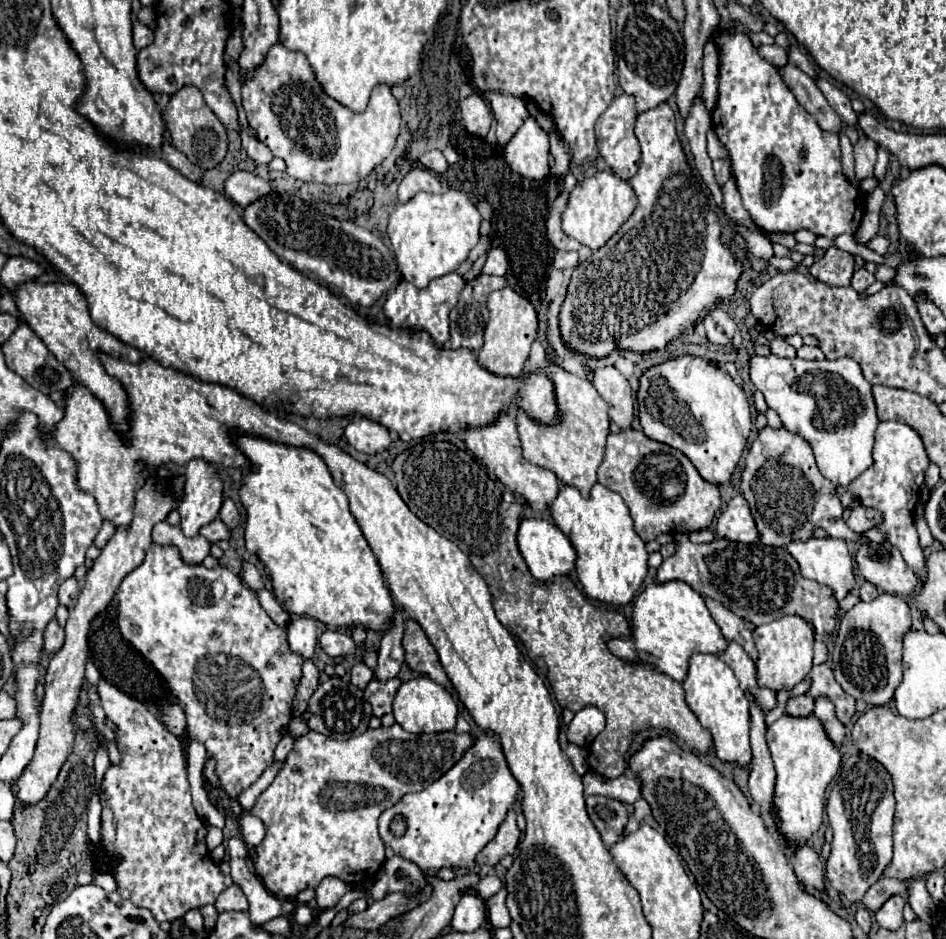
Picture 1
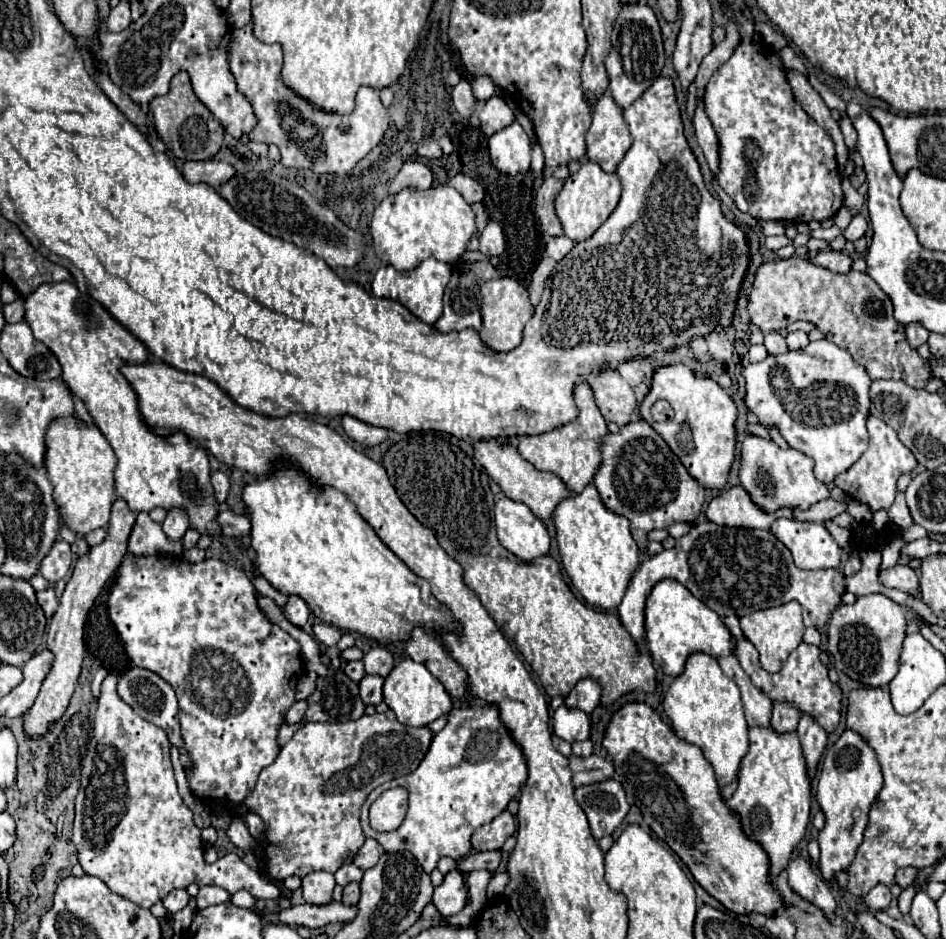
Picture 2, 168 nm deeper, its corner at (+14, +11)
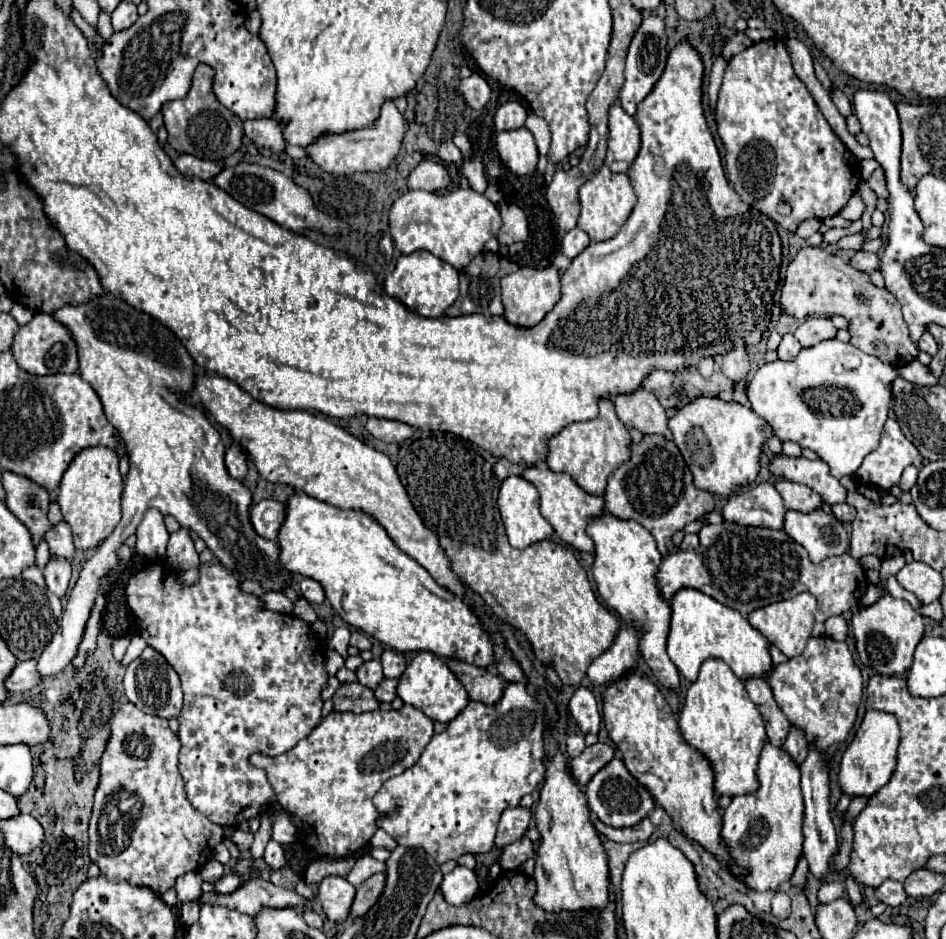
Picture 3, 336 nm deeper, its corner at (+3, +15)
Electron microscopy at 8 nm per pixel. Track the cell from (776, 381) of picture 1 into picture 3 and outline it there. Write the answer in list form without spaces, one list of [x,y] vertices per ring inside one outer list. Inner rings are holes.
[[[838,339],[822,341],[814,347],[802,349],[794,361],[774,361],[762,365],[754,379],[748,383],[746,395],[756,415],[766,419],[780,441],[796,441],[802,447],[810,447],[822,461],[830,465],[830,473],[840,479],[854,475],[862,465],[864,457],[874,451],[880,443],[882,427],[888,419],[888,407],[892,399],[892,381],[898,377],[898,367],[880,361],[856,349],[852,343]]]

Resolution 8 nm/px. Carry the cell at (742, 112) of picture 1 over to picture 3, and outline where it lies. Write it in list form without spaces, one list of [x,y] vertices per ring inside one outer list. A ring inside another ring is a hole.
[[[780,39],[754,43],[728,61],[716,103],[716,123],[726,149],[726,175],[736,193],[792,233],[806,219],[840,213],[858,189],[858,159],[834,135],[816,101],[796,77]],[[780,199],[790,203],[790,215],[778,213]]]

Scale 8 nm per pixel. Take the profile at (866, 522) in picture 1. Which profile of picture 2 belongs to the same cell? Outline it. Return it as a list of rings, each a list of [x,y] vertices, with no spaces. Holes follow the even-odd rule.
[[[825,499],[825,501],[815,503],[807,511],[795,509],[793,513],[795,513],[795,519],[799,519],[799,521],[817,521],[817,523],[823,523],[823,521],[831,521],[833,517],[837,517],[837,515],[841,515],[845,511],[847,511],[847,501],[841,503],[841,501],[835,501],[835,499]]]

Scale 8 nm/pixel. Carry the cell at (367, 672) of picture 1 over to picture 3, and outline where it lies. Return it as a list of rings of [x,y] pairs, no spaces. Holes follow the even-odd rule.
[[[368,661],[368,663],[364,663],[358,671],[356,671],[356,675],[358,675],[358,681],[364,685],[364,687],[368,687],[368,689],[376,689],[376,685],[380,685],[380,681],[384,679],[384,673],[382,673],[382,665],[380,665],[380,661]]]

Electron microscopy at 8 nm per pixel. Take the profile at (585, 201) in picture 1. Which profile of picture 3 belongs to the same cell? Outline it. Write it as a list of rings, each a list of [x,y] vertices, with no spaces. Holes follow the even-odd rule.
[[[602,165],[596,175],[580,187],[580,205],[582,211],[578,217],[578,227],[586,231],[592,241],[608,241],[628,219],[632,207],[636,205],[636,195],[632,191],[630,179],[624,173],[612,173],[606,165]]]

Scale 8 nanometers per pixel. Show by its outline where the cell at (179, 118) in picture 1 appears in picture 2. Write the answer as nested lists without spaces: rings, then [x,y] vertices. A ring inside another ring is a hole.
[[[187,71],[177,73],[171,79],[169,93],[155,97],[149,103],[149,107],[155,115],[155,129],[159,137],[173,151],[175,157],[185,161],[203,161],[203,159],[211,159],[219,151],[223,143],[223,127],[211,115],[211,111],[195,97]]]

